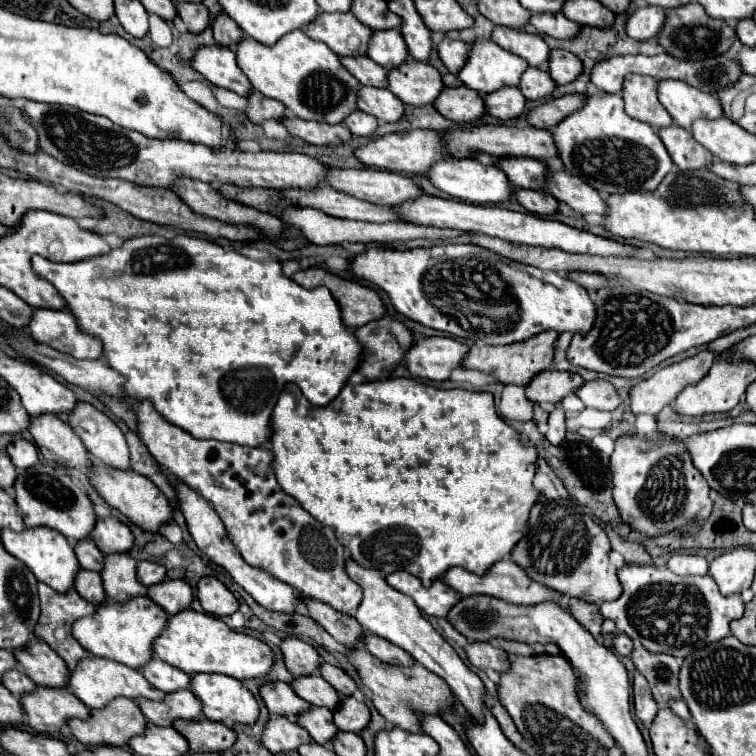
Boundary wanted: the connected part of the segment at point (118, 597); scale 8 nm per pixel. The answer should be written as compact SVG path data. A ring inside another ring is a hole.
M126 553L106 555L102 581L104 581L108 599L114 599L116 603L126 603L132 597L146 595L148 589L138 581L136 567L138 567L138 561Z

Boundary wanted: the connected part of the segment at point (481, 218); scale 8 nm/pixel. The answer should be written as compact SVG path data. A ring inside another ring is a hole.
M422 195L420 201L408 201L406 205L400 205L402 213L410 217L412 223L420 225L432 225L432 227L450 227L458 231L476 231L488 237L498 237L508 243L516 245L530 245L530 247L544 247L544 249L562 249L566 253L576 253L576 255L600 255L600 257L638 257L640 247L628 245L624 241L616 239L606 239L600 235L592 235L582 229L574 229L570 225L564 225L554 219L544 219L536 217L532 213L516 213L510 209L502 209L496 205L474 205L474 203L464 203L464 201L454 201L454 199L440 199L440 197L430 197Z

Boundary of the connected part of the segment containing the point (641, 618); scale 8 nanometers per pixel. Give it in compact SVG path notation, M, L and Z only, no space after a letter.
M624 565L618 569L618 579L622 583L622 595L616 601L600 603L600 613L604 619L616 623L616 629L628 635L632 641L642 643L650 653L670 653L674 657L688 657L698 647L706 647L720 641L730 633L728 623L740 619L744 613L744 601L740 595L724 597L718 591L716 581L710 575L704 577L680 577L670 569L660 569L656 565Z

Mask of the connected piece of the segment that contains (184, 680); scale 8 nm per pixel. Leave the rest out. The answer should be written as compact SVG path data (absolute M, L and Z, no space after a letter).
M154 657L154 661L148 663L146 669L142 669L144 677L164 693L174 693L180 689L190 689L190 675L176 671L174 667L162 663L162 659Z

